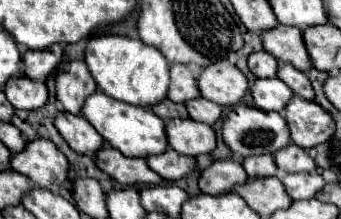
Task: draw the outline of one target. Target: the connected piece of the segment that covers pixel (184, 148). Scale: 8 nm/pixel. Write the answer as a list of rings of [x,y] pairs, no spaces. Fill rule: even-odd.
[[[172,118],[166,122],[166,136],[170,148],[174,148],[178,154],[186,156],[198,156],[208,154],[216,146],[216,134],[212,126],[196,122],[196,120],[180,120]]]

